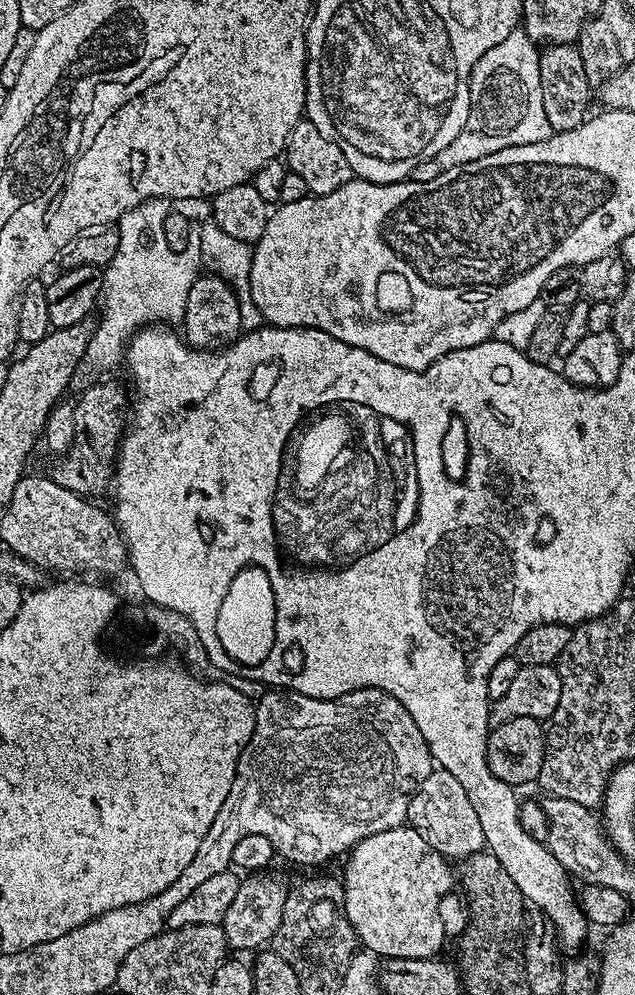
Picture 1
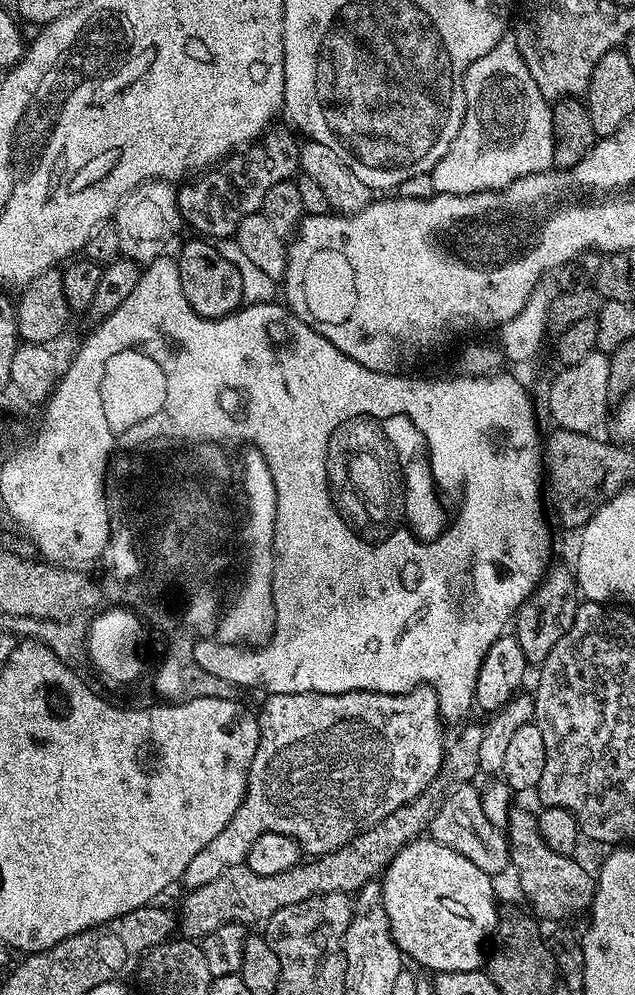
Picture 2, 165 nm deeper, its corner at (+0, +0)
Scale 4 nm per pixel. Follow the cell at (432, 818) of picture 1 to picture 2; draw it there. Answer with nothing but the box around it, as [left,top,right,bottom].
[430,783,510,878]

